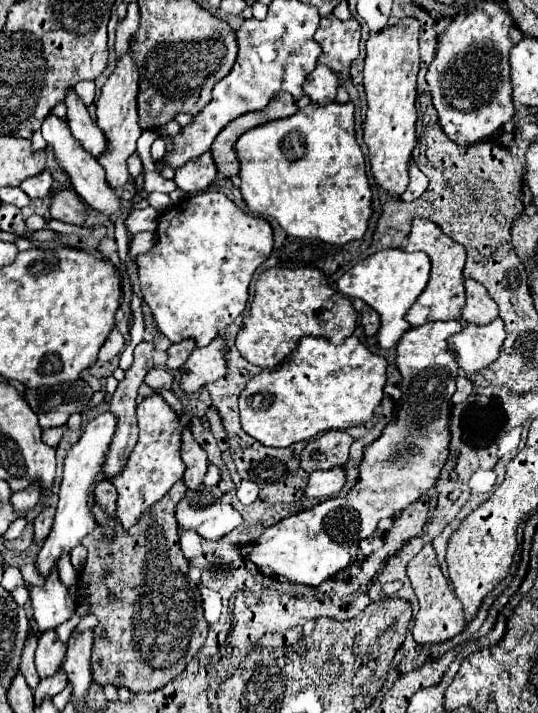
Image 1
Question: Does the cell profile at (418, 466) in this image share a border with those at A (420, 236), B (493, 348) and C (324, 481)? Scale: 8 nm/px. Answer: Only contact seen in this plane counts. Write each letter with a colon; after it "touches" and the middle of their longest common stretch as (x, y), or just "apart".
A: touches (437, 320)
B: touches (449, 348)
C: touches (330, 497)

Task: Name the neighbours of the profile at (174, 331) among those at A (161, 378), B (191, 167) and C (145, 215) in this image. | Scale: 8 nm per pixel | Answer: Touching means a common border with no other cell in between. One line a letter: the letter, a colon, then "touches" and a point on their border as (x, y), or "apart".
A: apart
B: touches (199, 192)
C: touches (157, 222)

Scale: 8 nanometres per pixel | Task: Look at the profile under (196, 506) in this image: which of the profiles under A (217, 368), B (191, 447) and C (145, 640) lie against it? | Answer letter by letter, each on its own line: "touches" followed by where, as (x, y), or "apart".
A: apart
B: touches (195, 488)
C: touches (175, 508)

